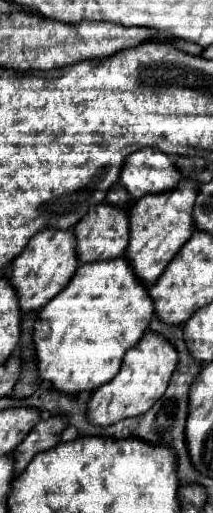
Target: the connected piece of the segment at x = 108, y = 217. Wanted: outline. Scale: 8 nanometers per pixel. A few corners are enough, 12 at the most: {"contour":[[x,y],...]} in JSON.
{"contour":[[100,204],[74,226],[82,264],[118,258],[128,216]]}

